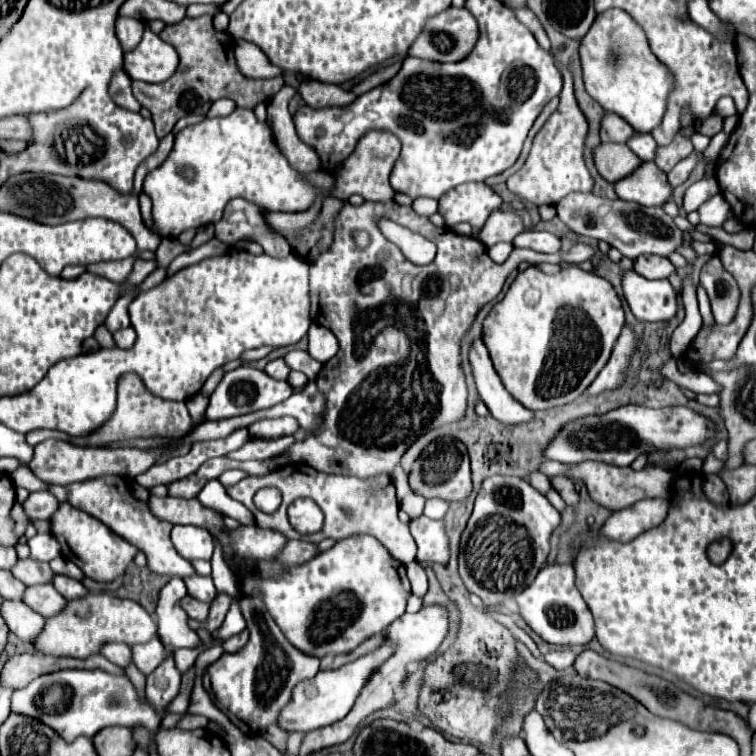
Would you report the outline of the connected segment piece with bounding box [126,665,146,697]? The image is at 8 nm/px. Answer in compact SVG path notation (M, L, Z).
M130 665L130 667L126 667L126 675L130 677L130 681L132 681L132 685L136 687L136 691L138 691L138 695L140 697L146 697L144 695L144 687L146 687L146 677L134 667L134 665Z

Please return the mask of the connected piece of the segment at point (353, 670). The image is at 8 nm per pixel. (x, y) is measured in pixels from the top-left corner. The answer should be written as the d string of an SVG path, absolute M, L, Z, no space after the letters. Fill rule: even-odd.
M384 643L376 651L358 657L356 661L350 661L338 669L332 671L320 671L314 679L298 683L298 687L292 691L292 701L284 707L278 725L286 731L298 731L298 733L308 733L316 731L322 727L328 727L330 723L336 723L344 719L350 709L354 707L362 687L368 683L368 679L384 665L388 657L392 657L392 651L396 651L396 645Z

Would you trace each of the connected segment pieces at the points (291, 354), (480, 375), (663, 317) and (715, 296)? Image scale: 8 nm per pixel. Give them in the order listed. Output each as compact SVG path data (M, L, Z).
M300 349L288 351L288 353L284 355L284 361L288 363L290 369L296 369L296 371L306 373L308 379L316 379L316 375L318 375L318 371L320 371L320 367L322 367L322 363L316 361L316 359L312 359L312 357L308 355L308 351L300 351Z
M476 339L470 349L470 365L474 369L480 399L486 403L494 419L498 419L504 425L520 425L534 419L534 411L522 407L522 403L512 399L512 395L504 389L498 373L492 367L490 355L482 339Z
M636 271L624 273L624 297L640 321L668 321L678 313L678 293L668 281L650 281Z
M714 255L700 273L700 285L706 289L712 305L712 313L716 323L728 325L738 309L740 301L740 287L736 279L724 271L724 265L720 263L718 255Z

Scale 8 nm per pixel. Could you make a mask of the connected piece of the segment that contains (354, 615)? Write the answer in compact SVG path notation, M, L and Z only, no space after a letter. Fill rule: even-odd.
M240 525L228 531L230 561L240 595L248 597L250 591L260 595L284 637L302 653L312 657L350 653L404 613L410 595L406 567L374 537L356 535L340 539L332 549L322 551L310 561L264 577L258 565L262 561L274 561L286 543L288 539L280 535L280 531L262 529L258 525Z

